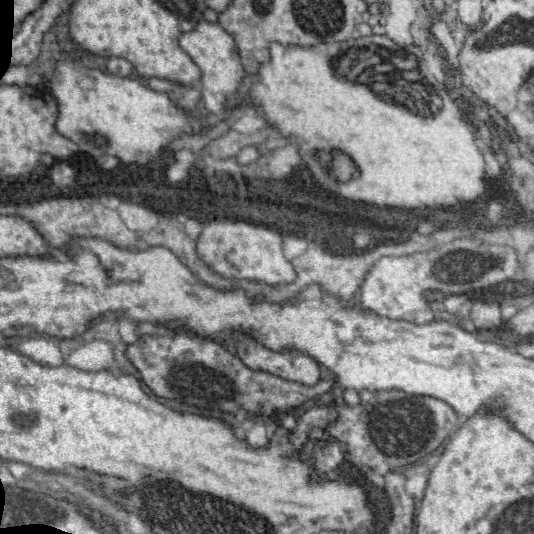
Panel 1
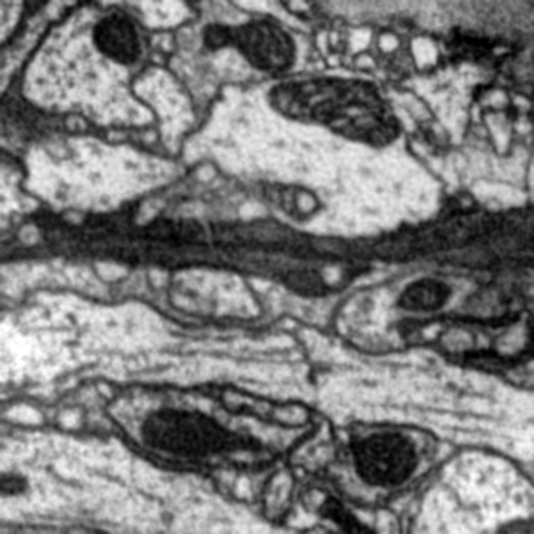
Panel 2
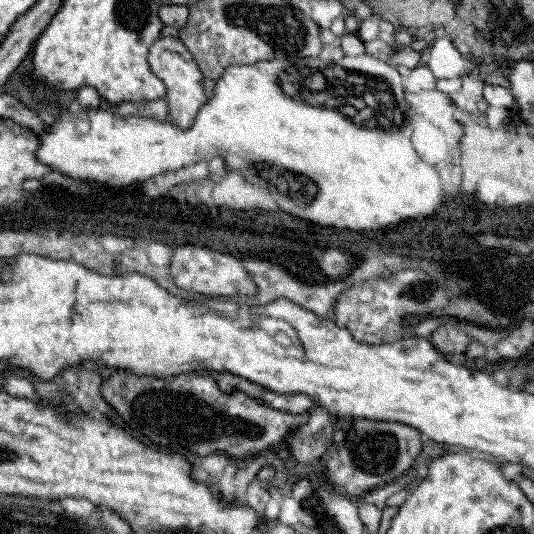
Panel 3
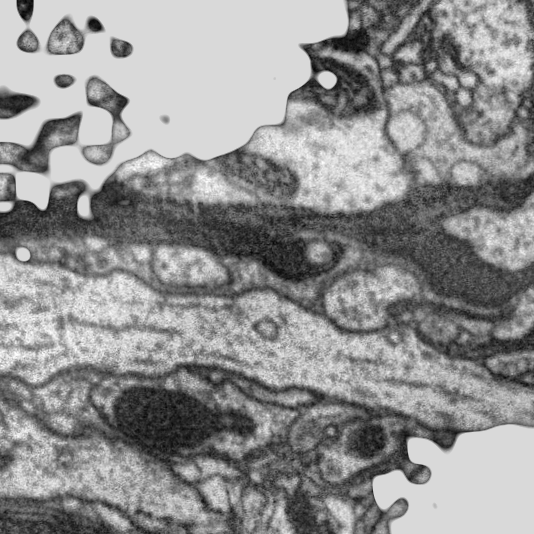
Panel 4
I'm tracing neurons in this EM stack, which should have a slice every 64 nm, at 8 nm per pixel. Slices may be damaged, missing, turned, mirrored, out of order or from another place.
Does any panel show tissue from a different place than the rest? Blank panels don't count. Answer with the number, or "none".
none

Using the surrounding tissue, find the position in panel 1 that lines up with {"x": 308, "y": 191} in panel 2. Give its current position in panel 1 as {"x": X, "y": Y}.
{"x": 344, "y": 154}

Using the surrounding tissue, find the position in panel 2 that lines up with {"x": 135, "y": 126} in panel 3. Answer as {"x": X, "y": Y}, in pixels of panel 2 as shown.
{"x": 123, "y": 151}

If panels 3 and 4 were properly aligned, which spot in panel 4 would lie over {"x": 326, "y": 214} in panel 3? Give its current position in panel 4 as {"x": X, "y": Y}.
{"x": 308, "y": 205}

